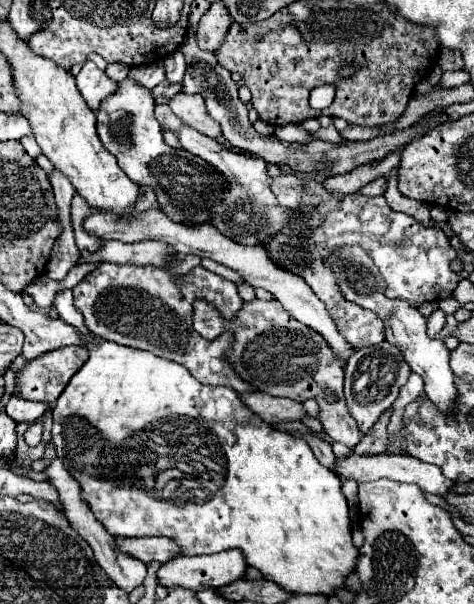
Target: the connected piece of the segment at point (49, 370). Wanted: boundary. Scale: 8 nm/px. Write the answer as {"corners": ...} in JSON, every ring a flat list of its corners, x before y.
{"corners":[[83,345,49,351,17,373,17,391,31,401,53,405,67,387,67,381,85,365,89,351]]}

